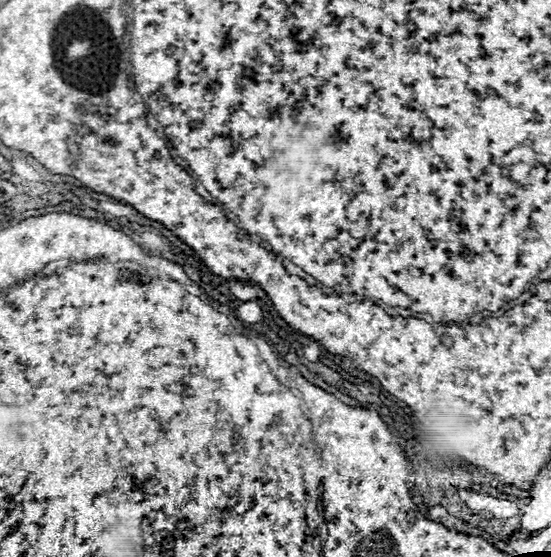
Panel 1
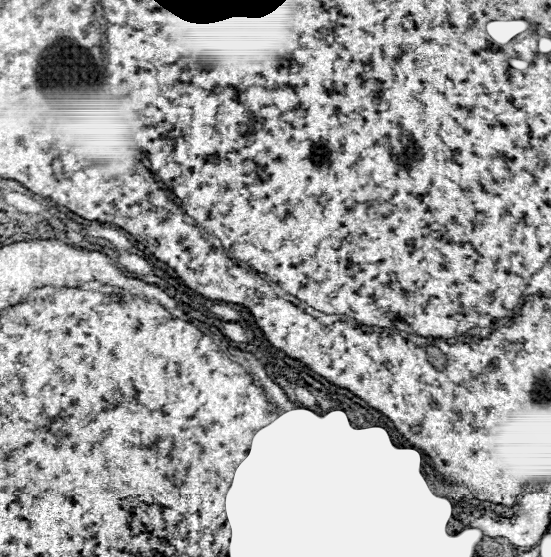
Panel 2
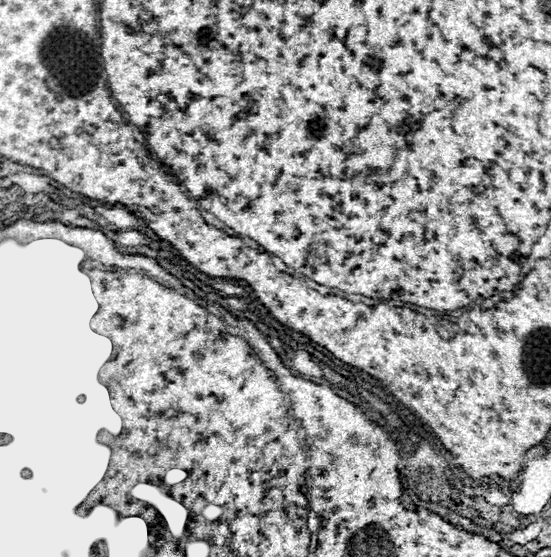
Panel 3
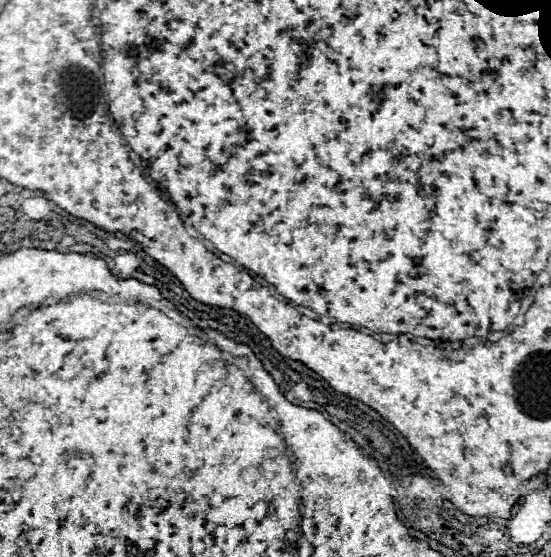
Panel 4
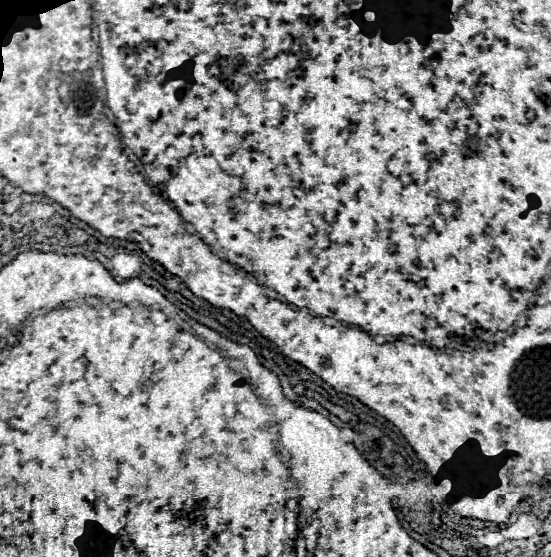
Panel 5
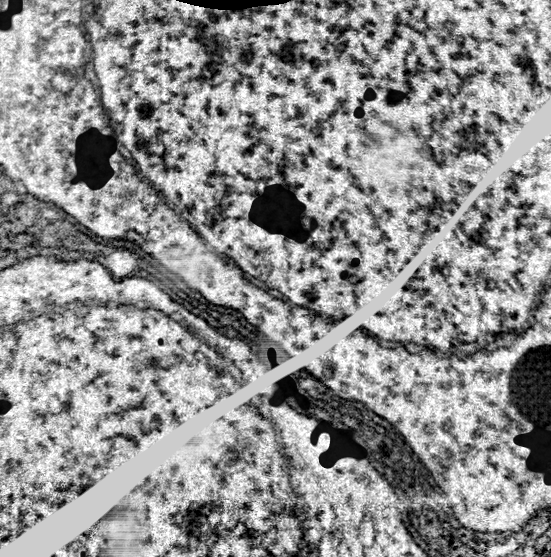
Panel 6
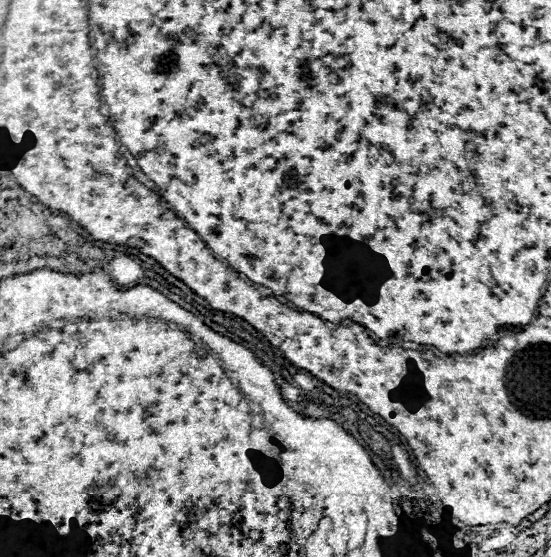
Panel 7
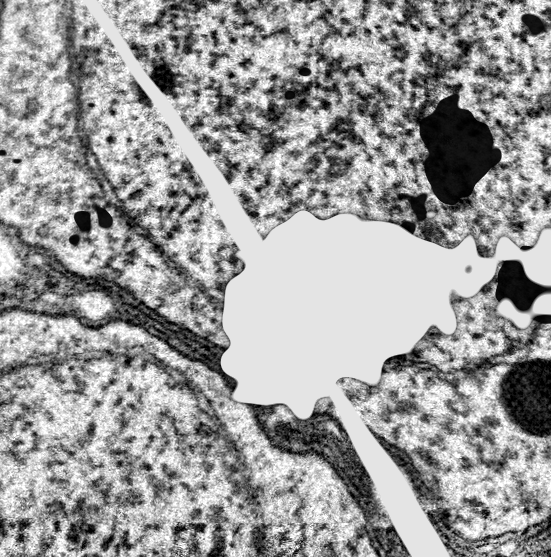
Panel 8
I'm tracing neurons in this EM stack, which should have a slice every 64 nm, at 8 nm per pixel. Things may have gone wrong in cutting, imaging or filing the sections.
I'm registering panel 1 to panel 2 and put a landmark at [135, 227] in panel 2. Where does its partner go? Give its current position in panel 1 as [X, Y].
[152, 206]

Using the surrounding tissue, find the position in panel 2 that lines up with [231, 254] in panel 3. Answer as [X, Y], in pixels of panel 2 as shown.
[230, 281]

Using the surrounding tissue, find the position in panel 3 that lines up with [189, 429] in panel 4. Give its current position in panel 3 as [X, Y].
[192, 403]

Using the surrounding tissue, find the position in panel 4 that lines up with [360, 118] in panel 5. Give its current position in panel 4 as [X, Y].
[360, 118]

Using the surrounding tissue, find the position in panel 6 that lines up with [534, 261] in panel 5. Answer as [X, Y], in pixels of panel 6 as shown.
[536, 263]

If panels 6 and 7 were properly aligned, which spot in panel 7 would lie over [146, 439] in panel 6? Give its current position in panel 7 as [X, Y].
[152, 447]

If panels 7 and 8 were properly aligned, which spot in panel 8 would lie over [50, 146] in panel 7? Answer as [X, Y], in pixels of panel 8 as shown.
[27, 175]

